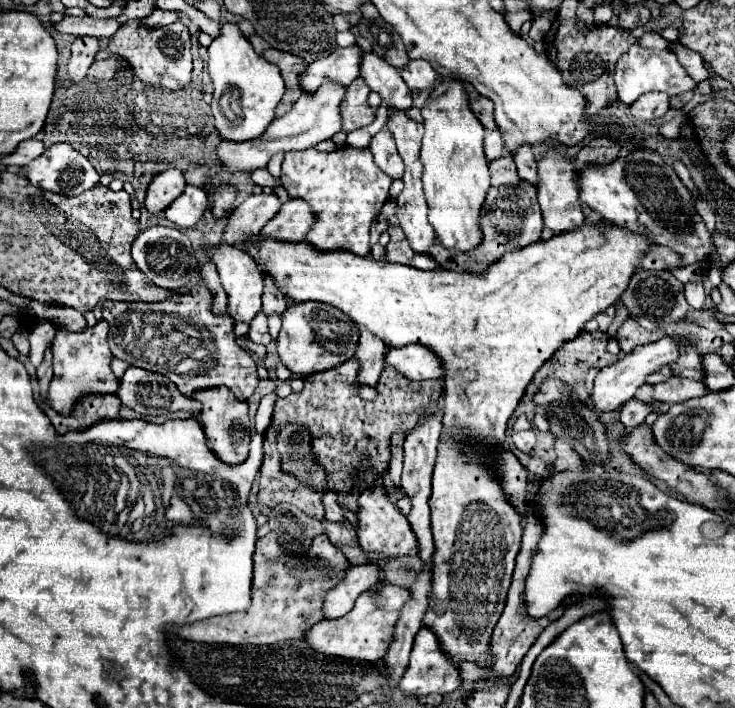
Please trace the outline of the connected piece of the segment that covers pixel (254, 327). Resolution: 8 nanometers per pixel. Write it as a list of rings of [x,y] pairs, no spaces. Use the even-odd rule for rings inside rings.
[[[259,312],[253,320],[251,320],[251,328],[249,328],[249,338],[255,344],[263,344],[267,346],[271,342],[269,336],[269,328],[267,328],[267,316],[263,312]]]

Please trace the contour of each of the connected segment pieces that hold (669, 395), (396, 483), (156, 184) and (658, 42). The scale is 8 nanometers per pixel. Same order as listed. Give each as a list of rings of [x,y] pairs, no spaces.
[[[675,376],[675,378],[671,378],[663,384],[655,384],[653,388],[655,388],[653,398],[657,402],[663,402],[663,404],[669,404],[669,406],[685,402],[689,398],[707,395],[710,392],[702,382],[679,378],[679,376]]]
[[[401,434],[392,436],[392,459],[389,464],[388,476],[392,481],[393,486],[397,489],[401,485],[401,474],[403,469],[403,444],[405,437]]]
[[[171,168],[153,178],[149,184],[147,196],[145,196],[145,208],[149,212],[161,212],[165,210],[179,194],[183,194],[187,182],[181,170]]]
[[[645,32],[645,34],[641,34],[639,38],[637,38],[637,42],[641,44],[641,46],[647,46],[647,48],[669,48],[671,44],[661,34],[657,34],[657,32]]]

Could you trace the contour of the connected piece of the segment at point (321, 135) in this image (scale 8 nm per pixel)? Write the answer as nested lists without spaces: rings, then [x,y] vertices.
[[[325,78],[315,92],[305,92],[301,96],[291,108],[291,112],[287,112],[287,116],[275,118],[259,138],[245,140],[245,142],[221,142],[221,146],[217,146],[219,160],[231,172],[255,170],[255,168],[265,168],[275,154],[287,154],[291,150],[307,150],[321,140],[329,140],[335,132],[341,130],[339,104],[345,98],[345,92],[347,92],[347,86],[331,78]]]

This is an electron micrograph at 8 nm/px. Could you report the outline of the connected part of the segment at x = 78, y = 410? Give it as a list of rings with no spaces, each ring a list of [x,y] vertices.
[[[47,348],[45,352],[45,374],[37,374],[37,382],[39,382],[39,392],[41,392],[41,408],[43,412],[51,418],[51,422],[55,424],[55,430],[57,432],[67,432],[65,428],[69,430],[79,430],[79,428],[87,428],[91,424],[95,424],[95,420],[101,420],[101,418],[117,418],[117,412],[121,408],[121,400],[117,394],[87,394],[87,396],[81,396],[71,414],[69,416],[63,416],[59,412],[55,412],[51,408],[51,404],[47,404],[47,392],[49,392],[49,384],[51,384],[51,378],[53,378],[53,354],[51,354],[51,348]]]

